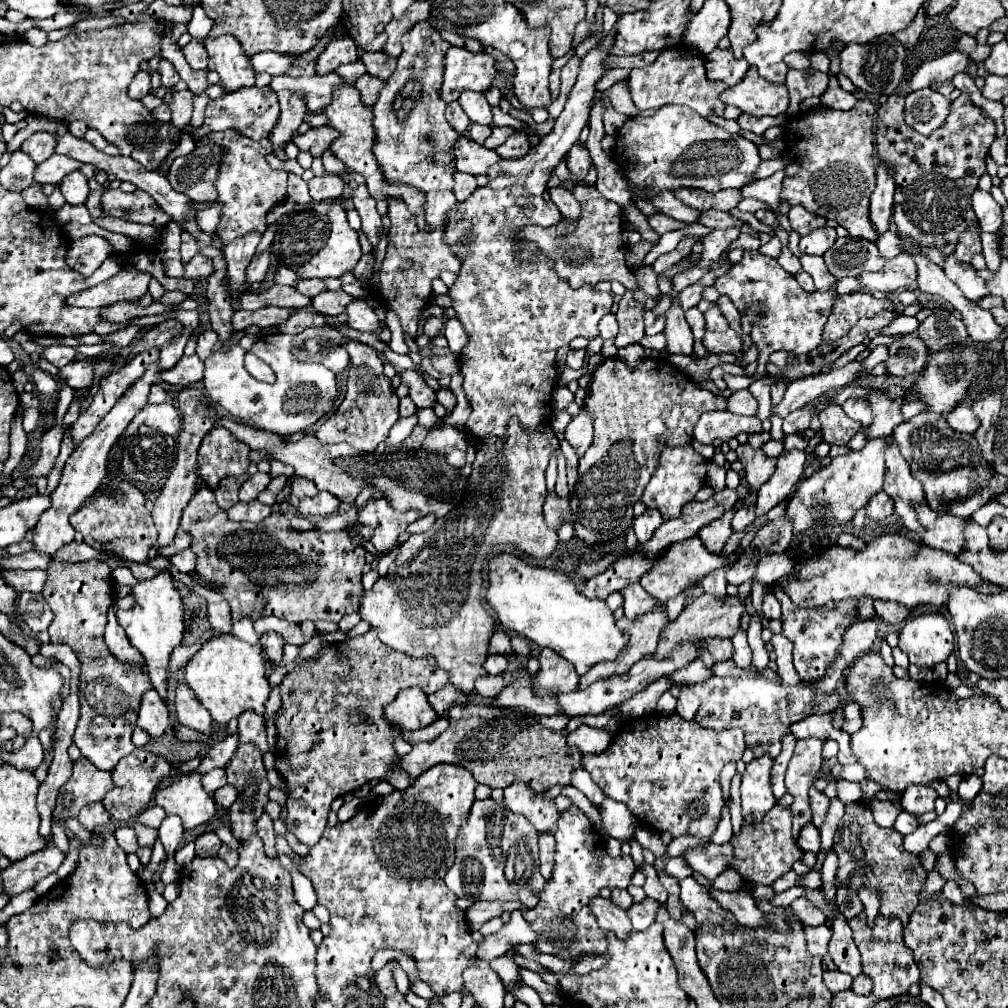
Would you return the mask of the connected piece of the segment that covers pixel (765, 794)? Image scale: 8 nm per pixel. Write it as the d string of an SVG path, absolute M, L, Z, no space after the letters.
M754 758L742 772L742 818L748 824L758 824L774 808L776 798L770 790L772 758Z

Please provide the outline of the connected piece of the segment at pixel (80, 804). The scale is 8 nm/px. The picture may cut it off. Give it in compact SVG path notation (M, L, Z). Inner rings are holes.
M86 758L76 760L70 780L58 792L52 822L60 822L66 826L70 818L78 818L82 808L102 802L110 788L112 778L108 772L98 770Z

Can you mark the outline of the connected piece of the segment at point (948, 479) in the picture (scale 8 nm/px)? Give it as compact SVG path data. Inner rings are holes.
M922 412L908 422L902 422L894 428L894 440L900 446L904 460L912 468L912 476L920 480L926 502L934 512L944 514L946 506L956 500L964 500L984 490L994 478L994 470L982 458L982 448L972 434L960 434L950 428L944 414L938 412ZM972 476L976 480L972 482Z

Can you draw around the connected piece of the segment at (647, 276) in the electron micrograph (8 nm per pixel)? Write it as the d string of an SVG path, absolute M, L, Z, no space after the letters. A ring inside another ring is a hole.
M642 266L636 270L636 282L638 282L638 290L642 290L644 294L650 296L660 296L660 288L658 288L658 274L650 268L650 266Z

